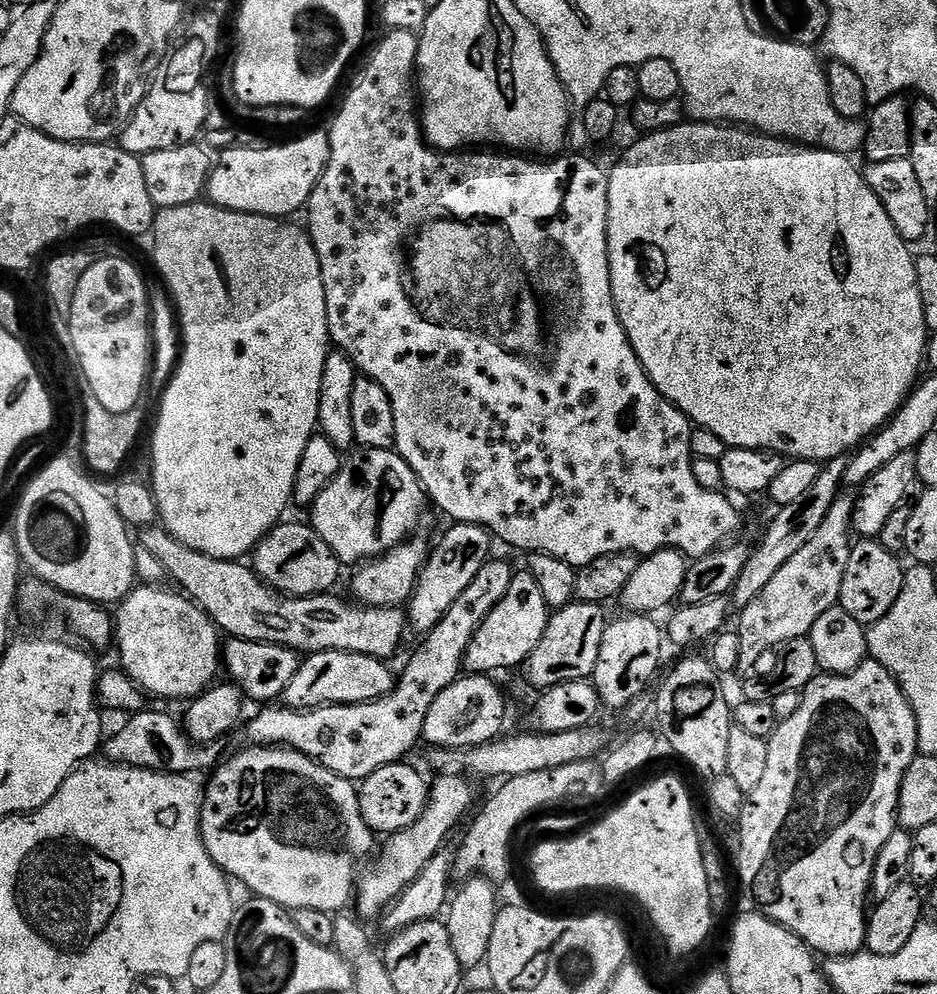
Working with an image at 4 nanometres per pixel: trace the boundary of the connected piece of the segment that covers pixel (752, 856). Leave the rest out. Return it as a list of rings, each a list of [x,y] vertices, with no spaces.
[[[867,659],[858,666],[850,676],[817,675],[808,683],[800,697],[798,714],[780,721],[774,734],[768,740],[766,754],[766,775],[762,778],[758,790],[747,793],[744,801],[744,813],[740,815],[738,827],[741,832],[741,852],[738,855],[736,868],[740,871],[740,880],[748,887],[752,900],[763,915],[778,922],[786,930],[794,933],[798,939],[812,949],[813,953],[824,958],[837,956],[855,956],[864,948],[864,939],[868,934],[868,917],[870,915],[870,893],[872,891],[872,875],[878,862],[878,854],[882,854],[882,846],[886,846],[886,838],[898,831],[896,811],[900,805],[902,778],[906,778],[906,770],[910,770],[910,762],[920,752],[918,738],[918,722],[906,694],[900,689],[900,683],[892,677],[890,670],[874,659]]]

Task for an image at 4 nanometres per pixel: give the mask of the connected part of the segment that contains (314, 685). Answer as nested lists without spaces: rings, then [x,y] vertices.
[[[314,652],[301,659],[298,674],[286,686],[282,700],[287,707],[322,708],[325,704],[368,704],[390,694],[394,687],[394,672],[385,661],[353,652]]]

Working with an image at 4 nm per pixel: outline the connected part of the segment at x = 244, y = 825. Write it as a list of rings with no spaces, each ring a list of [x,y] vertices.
[[[292,748],[245,749],[229,760],[227,757],[211,773],[212,781],[202,792],[200,833],[210,858],[225,876],[241,880],[253,897],[269,900],[286,910],[309,908],[343,913],[347,909],[344,907],[353,903],[358,869],[373,855],[374,834],[362,818],[357,785]]]

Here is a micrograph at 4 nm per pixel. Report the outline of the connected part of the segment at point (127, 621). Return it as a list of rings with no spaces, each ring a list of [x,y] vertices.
[[[137,586],[133,588],[129,596],[120,601],[114,612],[114,648],[115,651],[120,651],[119,667],[149,697],[157,696],[160,700],[184,700],[183,702],[191,702],[217,683],[216,671],[219,673],[222,668],[222,633],[216,627],[216,623],[193,600],[189,600],[187,596],[179,591],[171,591],[167,592],[164,586]]]

